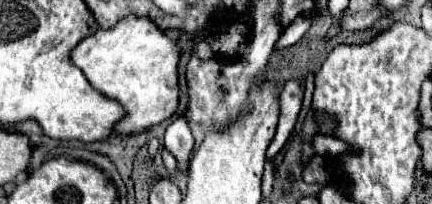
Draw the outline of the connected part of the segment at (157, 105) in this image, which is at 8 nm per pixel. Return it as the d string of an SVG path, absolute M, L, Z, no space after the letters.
M125 17L113 29L97 29L93 35L85 37L77 47L71 51L71 63L75 63L81 71L85 71L87 81L105 97L117 101L123 107L123 117L113 125L113 133L127 135L139 133L153 125L163 123L169 119L179 101L177 91L177 61L179 61L179 47L157 29L157 25L145 17Z

